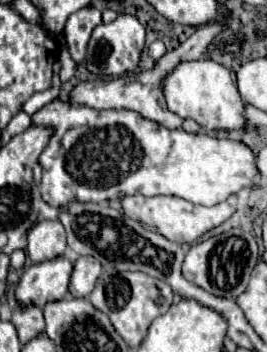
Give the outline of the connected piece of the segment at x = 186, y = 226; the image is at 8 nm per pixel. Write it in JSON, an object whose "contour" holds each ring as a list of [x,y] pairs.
{"contour":[[[133,194],[133,196],[125,196],[121,200],[123,212],[125,216],[141,222],[145,228],[163,234],[167,240],[177,242],[177,244],[191,244],[195,242],[199,236],[203,236],[205,232],[217,228],[219,224],[223,224],[227,218],[233,216],[235,206],[237,206],[237,196],[229,196],[225,202],[221,202],[219,206],[195,206],[183,198],[177,196],[143,196],[143,194]]]}

